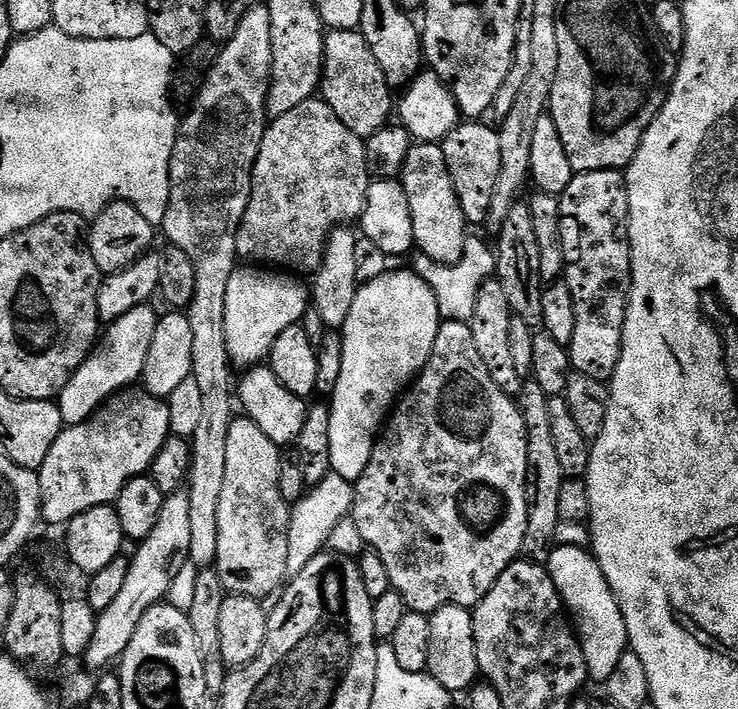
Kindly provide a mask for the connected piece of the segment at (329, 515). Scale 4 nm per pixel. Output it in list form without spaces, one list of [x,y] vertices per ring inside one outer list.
[[[329,472],[322,482],[311,485],[297,504],[291,505],[290,526],[288,527],[288,549],[286,550],[286,570],[289,577],[297,576],[319,552],[325,551],[332,531],[340,523],[349,519],[352,511],[353,481],[342,478],[337,472]]]

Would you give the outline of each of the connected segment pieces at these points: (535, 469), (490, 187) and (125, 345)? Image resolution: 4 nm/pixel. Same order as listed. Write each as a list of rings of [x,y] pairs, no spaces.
[[[531,378],[525,379],[518,397],[520,413],[526,426],[526,466],[528,467],[528,521],[522,538],[522,556],[536,564],[547,565],[554,547],[555,528],[561,519],[558,514],[558,494],[565,482],[564,471],[554,451],[554,436],[550,434],[549,397]]]
[[[461,122],[442,142],[446,154],[446,166],[462,206],[462,214],[469,225],[483,225],[494,198],[494,182],[498,182],[498,170],[502,170],[502,142],[499,131],[491,123]]]
[[[152,306],[135,308],[130,314],[111,321],[103,329],[95,348],[86,358],[86,362],[66,382],[60,392],[58,403],[65,425],[80,424],[88,419],[105,400],[135,385],[143,377],[146,366],[146,354],[150,350],[150,341],[154,339],[154,330],[158,312]]]

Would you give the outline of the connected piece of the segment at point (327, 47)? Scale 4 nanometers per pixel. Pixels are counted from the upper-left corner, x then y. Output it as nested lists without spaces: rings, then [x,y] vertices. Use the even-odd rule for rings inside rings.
[[[329,31],[324,38],[324,72],[320,75],[319,95],[338,114],[342,126],[361,138],[378,134],[389,127],[394,116],[394,92],[388,87],[386,74],[374,58],[374,50],[359,31]]]

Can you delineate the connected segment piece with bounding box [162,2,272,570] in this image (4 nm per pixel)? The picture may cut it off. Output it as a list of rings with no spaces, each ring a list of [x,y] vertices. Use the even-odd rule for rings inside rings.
[[[257,3],[241,18],[234,38],[220,48],[220,57],[208,72],[194,103],[187,109],[188,117],[178,124],[174,150],[170,158],[170,202],[162,236],[173,248],[183,250],[194,262],[194,298],[186,315],[194,337],[192,377],[202,393],[202,419],[190,437],[192,469],[186,491],[190,502],[189,561],[197,569],[211,568],[218,554],[218,498],[222,498],[222,481],[226,475],[226,437],[234,419],[234,365],[226,350],[226,286],[230,274],[238,267],[236,239],[238,226],[246,214],[252,193],[252,171],[262,146],[264,130],[270,123],[268,115],[268,83],[272,80],[272,47],[270,46],[270,10],[267,3]]]

